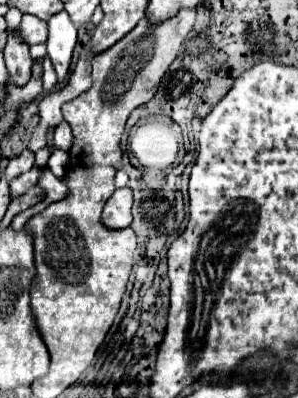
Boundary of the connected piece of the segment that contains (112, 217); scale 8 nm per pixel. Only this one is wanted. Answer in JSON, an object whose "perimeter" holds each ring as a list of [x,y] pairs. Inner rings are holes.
{"perimeter":[[[122,187],[116,189],[114,195],[106,201],[106,207],[102,211],[102,221],[110,229],[122,229],[132,223],[132,189]]]}

